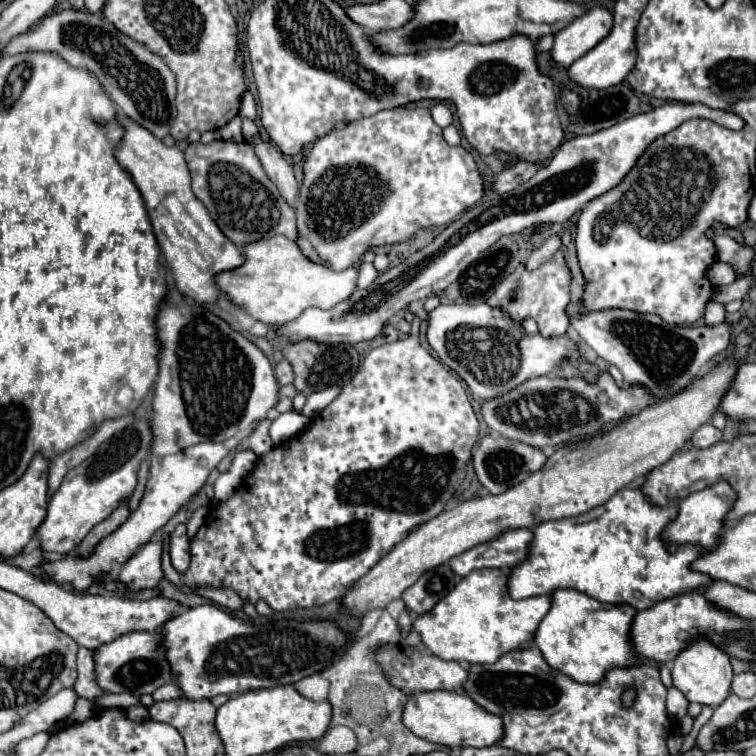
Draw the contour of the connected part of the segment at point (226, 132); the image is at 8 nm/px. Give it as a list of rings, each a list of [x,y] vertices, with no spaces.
[[[235,116],[231,122],[227,122],[221,130],[219,130],[223,140],[233,140],[233,142],[243,142],[241,136],[241,116]]]

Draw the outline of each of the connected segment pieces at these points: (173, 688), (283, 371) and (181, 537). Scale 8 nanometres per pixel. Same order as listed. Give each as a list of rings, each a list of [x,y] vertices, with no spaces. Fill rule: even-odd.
[[[171,682],[171,684],[165,684],[159,690],[155,690],[153,696],[155,696],[155,700],[175,700],[175,698],[181,698],[183,692],[175,682]]]
[[[285,358],[275,366],[275,376],[277,376],[277,380],[279,380],[281,386],[293,382],[293,368],[291,368],[291,364]]]
[[[179,524],[175,528],[175,532],[171,534],[171,562],[173,562],[177,572],[185,572],[189,568],[189,562],[191,562],[189,540],[187,540],[185,530],[187,530],[187,526]]]

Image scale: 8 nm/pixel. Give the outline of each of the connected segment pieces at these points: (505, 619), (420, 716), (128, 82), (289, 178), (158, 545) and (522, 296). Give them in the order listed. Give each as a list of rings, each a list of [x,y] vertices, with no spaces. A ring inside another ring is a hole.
[[[473,570],[439,602],[439,606],[435,606],[435,610],[431,610],[431,614],[417,616],[413,628],[421,634],[421,642],[443,660],[467,664],[493,664],[503,654],[529,646],[539,622],[551,608],[551,598],[513,600],[507,582],[509,576],[501,570]]]
[[[417,692],[411,694],[403,712],[403,724],[419,738],[447,748],[489,748],[503,740],[503,720],[483,710],[465,692]]]
[[[73,8],[51,12],[41,22],[37,22],[29,32],[13,36],[1,50],[1,56],[11,56],[27,50],[57,52],[63,58],[67,58],[67,62],[71,62],[73,66],[83,66],[95,72],[95,76],[99,78],[99,82],[103,84],[103,88],[117,104],[123,116],[147,128],[159,140],[169,136],[169,128],[177,116],[175,74],[163,62],[161,56],[153,54],[145,44],[139,44],[137,40],[119,32],[105,18]]]
[[[261,138],[255,140],[253,146],[255,146],[255,152],[259,154],[259,160],[261,160],[269,180],[277,186],[277,190],[287,200],[287,204],[293,206],[295,198],[297,198],[297,192],[299,192],[299,186],[297,186],[297,180],[293,176],[291,162],[283,156],[281,150],[277,150],[275,144],[269,144]]]
[[[151,540],[141,550],[137,550],[125,564],[119,574],[119,580],[127,584],[129,590],[143,590],[155,588],[163,578],[161,570],[161,554],[163,554],[163,540]]]
[[[557,250],[547,262],[543,262],[537,270],[527,270],[525,264],[519,264],[515,272],[511,272],[499,288],[487,298],[491,308],[499,308],[509,314],[515,322],[523,322],[525,318],[533,318],[539,324],[539,332],[543,338],[559,338],[569,330],[567,304],[571,302],[571,270],[565,262],[563,250]]]

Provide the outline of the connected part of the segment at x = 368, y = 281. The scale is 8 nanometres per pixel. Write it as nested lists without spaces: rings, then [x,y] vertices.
[[[361,264],[357,286],[359,286],[359,288],[369,288],[369,286],[375,282],[377,276],[379,276],[379,272],[373,268],[373,264]]]

